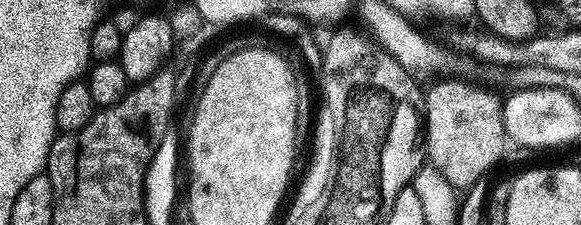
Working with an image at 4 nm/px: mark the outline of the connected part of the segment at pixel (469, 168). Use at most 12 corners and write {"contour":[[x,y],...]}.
{"contour":[[467,82],[425,94],[425,154],[459,192],[503,158],[503,102]]}

